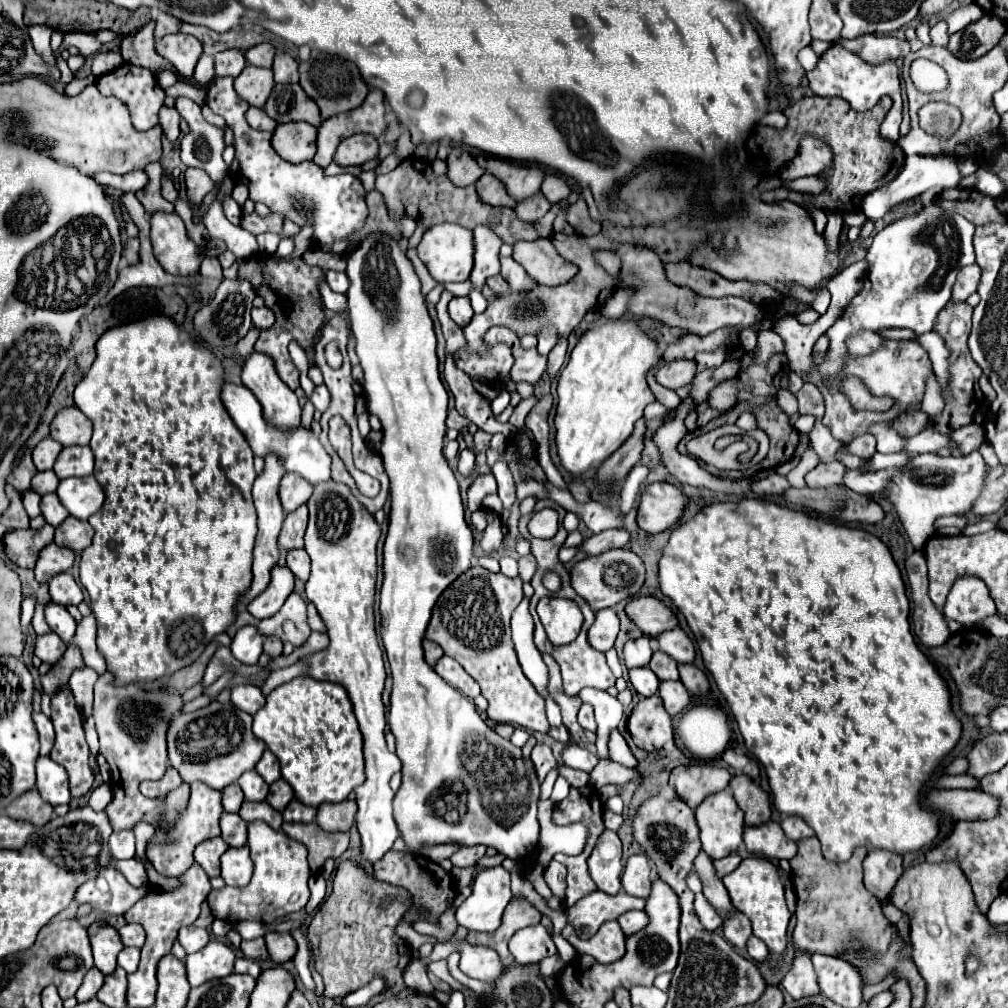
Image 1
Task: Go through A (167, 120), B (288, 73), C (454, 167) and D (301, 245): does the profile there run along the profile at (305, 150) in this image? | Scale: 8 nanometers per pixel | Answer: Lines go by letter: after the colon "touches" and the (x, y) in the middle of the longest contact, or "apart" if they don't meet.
A: apart
B: apart
C: apart
D: apart

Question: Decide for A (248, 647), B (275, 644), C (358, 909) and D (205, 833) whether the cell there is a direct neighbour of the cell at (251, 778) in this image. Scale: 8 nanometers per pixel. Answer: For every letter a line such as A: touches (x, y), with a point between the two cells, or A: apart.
A: apart
B: apart
C: apart
D: apart

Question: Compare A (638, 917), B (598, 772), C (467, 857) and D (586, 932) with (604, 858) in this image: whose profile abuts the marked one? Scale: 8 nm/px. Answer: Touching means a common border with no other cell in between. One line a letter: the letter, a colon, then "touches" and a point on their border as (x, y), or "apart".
A: apart
B: apart
C: apart
D: touches (607, 893)

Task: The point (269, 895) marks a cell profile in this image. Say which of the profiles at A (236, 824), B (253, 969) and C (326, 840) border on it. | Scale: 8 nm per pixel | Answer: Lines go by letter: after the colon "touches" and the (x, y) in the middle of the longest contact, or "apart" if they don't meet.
A: touches (247, 834)
B: apart
C: touches (303, 844)

